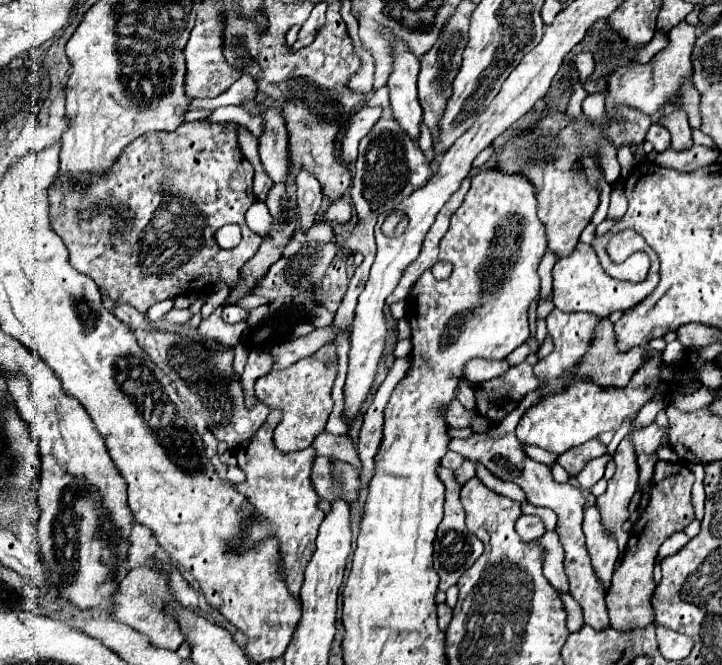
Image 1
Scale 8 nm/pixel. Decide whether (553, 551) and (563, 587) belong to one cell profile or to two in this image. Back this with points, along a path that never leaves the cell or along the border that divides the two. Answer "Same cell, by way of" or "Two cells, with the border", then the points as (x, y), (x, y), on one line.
Same cell, by way of (551, 570)

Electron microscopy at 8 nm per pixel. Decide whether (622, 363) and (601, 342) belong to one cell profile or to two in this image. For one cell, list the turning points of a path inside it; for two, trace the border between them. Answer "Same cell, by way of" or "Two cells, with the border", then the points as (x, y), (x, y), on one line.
Same cell, by way of (607, 357)

